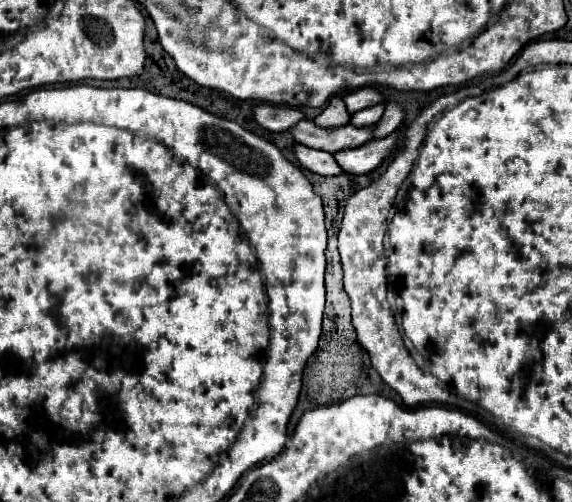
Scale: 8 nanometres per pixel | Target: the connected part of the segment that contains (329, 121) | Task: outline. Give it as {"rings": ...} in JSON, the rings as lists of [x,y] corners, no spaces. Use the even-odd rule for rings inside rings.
{"rings":[[[334,96],[330,98],[328,106],[314,118],[314,122],[322,128],[336,128],[336,126],[344,126],[350,122],[350,114],[344,106],[344,100],[340,96]]]}

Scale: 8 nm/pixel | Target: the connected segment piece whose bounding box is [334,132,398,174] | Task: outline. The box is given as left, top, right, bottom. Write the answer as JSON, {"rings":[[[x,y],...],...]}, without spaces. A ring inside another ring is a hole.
{"rings":[[[394,132],[388,134],[386,138],[370,140],[360,148],[338,152],[334,158],[346,174],[368,174],[376,170],[388,156],[392,156],[396,146],[398,146],[398,134]]]}

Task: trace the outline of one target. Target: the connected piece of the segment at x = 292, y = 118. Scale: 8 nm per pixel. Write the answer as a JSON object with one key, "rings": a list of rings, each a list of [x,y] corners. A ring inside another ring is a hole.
{"rings":[[[260,104],[254,108],[254,118],[262,128],[266,128],[270,132],[286,132],[286,130],[294,128],[306,116],[298,108]]]}

